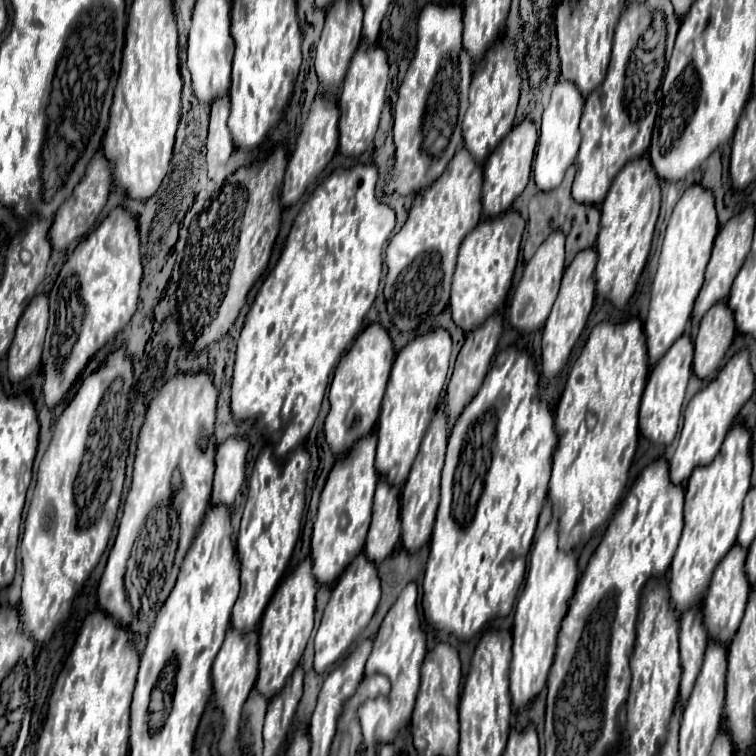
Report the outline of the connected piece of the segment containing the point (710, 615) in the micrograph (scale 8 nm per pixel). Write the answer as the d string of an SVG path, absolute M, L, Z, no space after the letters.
M738 543L726 553L726 557L720 561L720 565L714 569L708 593L704 597L704 625L708 629L710 639L720 641L724 645L728 645L728 641L734 637L740 619L744 615L744 607L746 607L746 599L750 593L750 583L748 577L744 575L744 559L746 559L746 549L740 547Z

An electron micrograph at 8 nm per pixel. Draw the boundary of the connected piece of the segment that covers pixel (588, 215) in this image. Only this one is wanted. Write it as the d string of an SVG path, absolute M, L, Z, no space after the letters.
M568 167L566 177L562 181L560 187L552 189L550 193L536 193L528 205L528 239L524 245L524 259L528 261L532 257L532 253L540 247L540 243L554 231L554 229L562 229L564 235L568 237L568 263L574 259L574 255L586 247L592 247L596 243L596 235L598 235L598 223L600 223L600 211L594 205L582 205L582 203L574 203L574 199L570 197L570 185L574 179L574 171L576 167Z

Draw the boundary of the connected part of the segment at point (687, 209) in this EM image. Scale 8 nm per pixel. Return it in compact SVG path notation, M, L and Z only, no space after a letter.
M694 183L684 191L684 195L680 197L670 215L658 259L658 271L654 275L650 289L650 307L644 323L644 333L652 365L682 335L686 321L690 319L694 301L704 283L704 269L708 265L716 233L718 233L718 217L714 209L714 195L710 189L704 189L700 183Z

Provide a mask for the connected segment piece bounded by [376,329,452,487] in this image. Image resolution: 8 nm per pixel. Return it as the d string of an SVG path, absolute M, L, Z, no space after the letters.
M434 329L424 335L418 335L412 339L402 351L396 355L396 361L392 365L388 389L384 393L382 411L376 423L376 435L378 435L378 449L376 449L376 469L378 473L396 487L402 487L412 461L418 453L420 441L426 433L426 427L438 407L440 391L448 373L448 361L450 361L452 341L446 329Z

